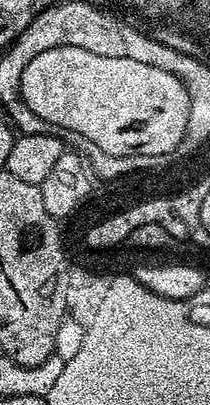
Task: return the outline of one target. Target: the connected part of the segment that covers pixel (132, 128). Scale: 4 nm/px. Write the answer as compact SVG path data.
M71 45L45 50L27 62L21 75L21 100L31 106L31 114L39 114L48 124L79 130L79 134L95 142L99 150L113 155L168 156L176 153L185 138L191 107L189 89L175 74L159 70L159 66L147 66L147 62L135 62L135 58L107 58Z

